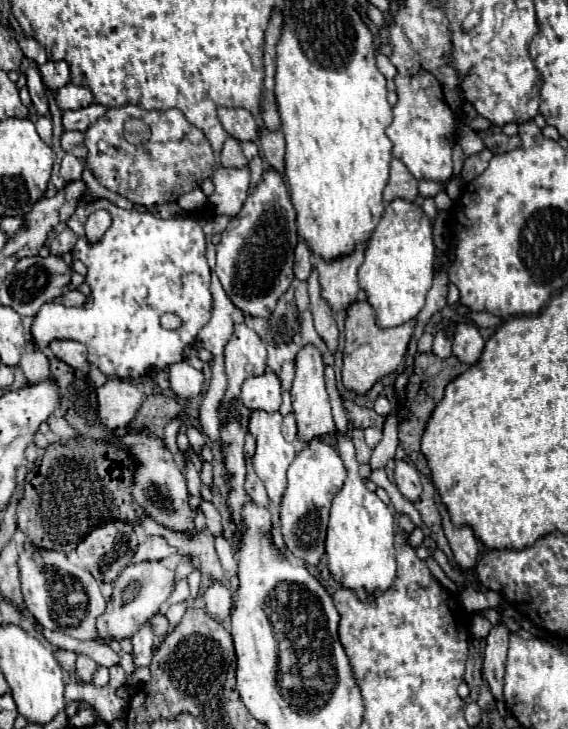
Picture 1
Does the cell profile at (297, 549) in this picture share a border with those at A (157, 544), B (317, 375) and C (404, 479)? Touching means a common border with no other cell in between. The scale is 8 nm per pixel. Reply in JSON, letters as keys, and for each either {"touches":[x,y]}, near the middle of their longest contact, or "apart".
{"A":"apart","B":{"touches":[313,439]},"C":"apart"}

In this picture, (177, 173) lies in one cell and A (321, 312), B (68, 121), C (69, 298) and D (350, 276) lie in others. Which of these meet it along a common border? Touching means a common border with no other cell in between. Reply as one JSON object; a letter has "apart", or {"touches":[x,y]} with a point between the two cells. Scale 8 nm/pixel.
{"A":"apart","B":{"touches":[95,121]},"C":"apart","D":"apart"}

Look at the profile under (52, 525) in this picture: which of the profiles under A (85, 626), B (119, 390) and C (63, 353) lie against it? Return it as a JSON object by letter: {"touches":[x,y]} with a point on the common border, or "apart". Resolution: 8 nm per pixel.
{"A":{"touches":[47,550]},"B":{"touches":[98,414]},"C":{"touches":[65,363]}}

